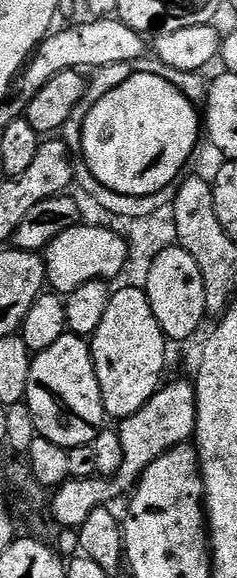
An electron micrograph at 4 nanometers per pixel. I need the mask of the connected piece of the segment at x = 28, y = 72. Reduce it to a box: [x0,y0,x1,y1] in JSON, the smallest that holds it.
[20,16,148,95]

